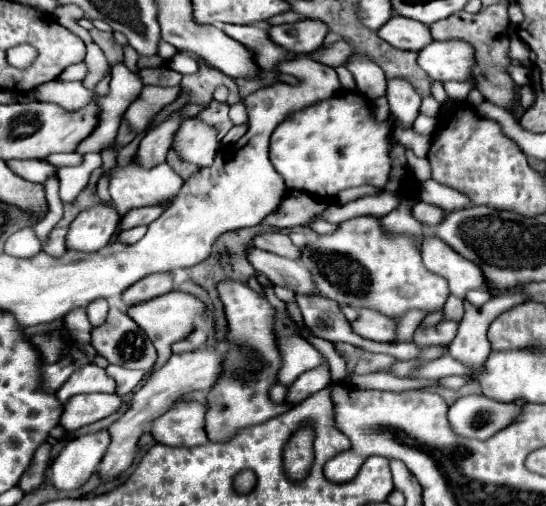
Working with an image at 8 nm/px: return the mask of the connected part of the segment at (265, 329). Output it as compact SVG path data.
M228 278L218 282L218 296L224 304L224 316L228 324L226 342L230 342L230 348L224 352L218 380L206 394L210 404L206 410L206 434L210 442L228 440L236 430L266 422L292 408L290 402L276 404L270 400L270 388L276 384L276 376L282 364L274 332L276 310L262 292L254 292L240 280Z

